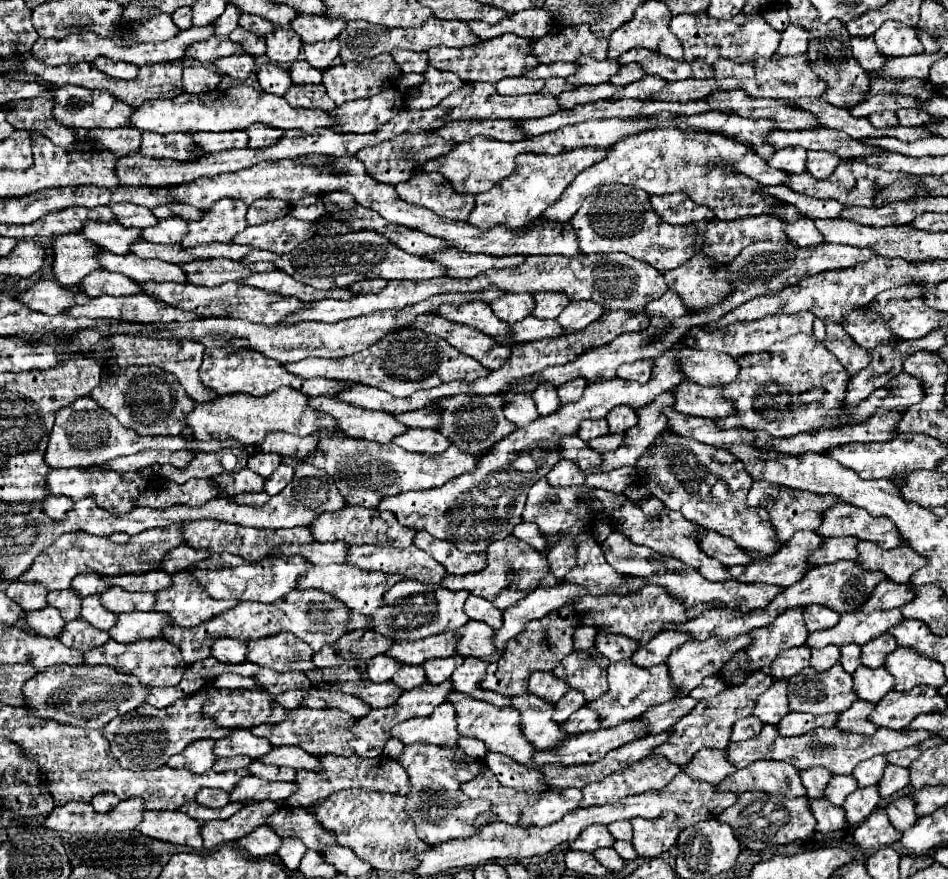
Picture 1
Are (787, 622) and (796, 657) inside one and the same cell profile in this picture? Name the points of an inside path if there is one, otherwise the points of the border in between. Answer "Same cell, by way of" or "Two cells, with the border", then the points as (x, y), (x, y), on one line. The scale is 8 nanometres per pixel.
Two cells, with the border (769, 670), (775, 658), (779, 657), (779, 654), (797, 646), (806, 645)

